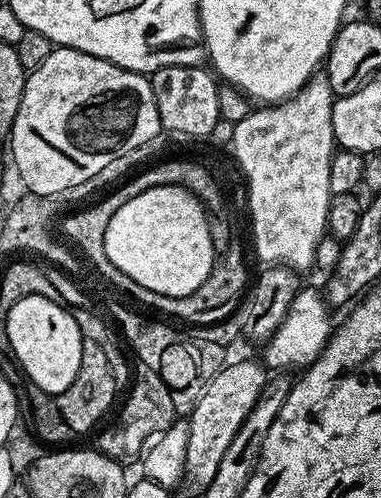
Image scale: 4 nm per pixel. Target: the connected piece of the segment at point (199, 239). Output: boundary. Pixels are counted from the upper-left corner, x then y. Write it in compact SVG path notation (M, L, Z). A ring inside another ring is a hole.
M165 185L152 187L136 199L128 199L112 215L112 223L104 231L104 251L114 266L128 279L140 283L148 291L156 291L162 298L187 297L208 279L214 266L214 237L210 234L210 217L201 200L195 197L189 189L181 185Z

